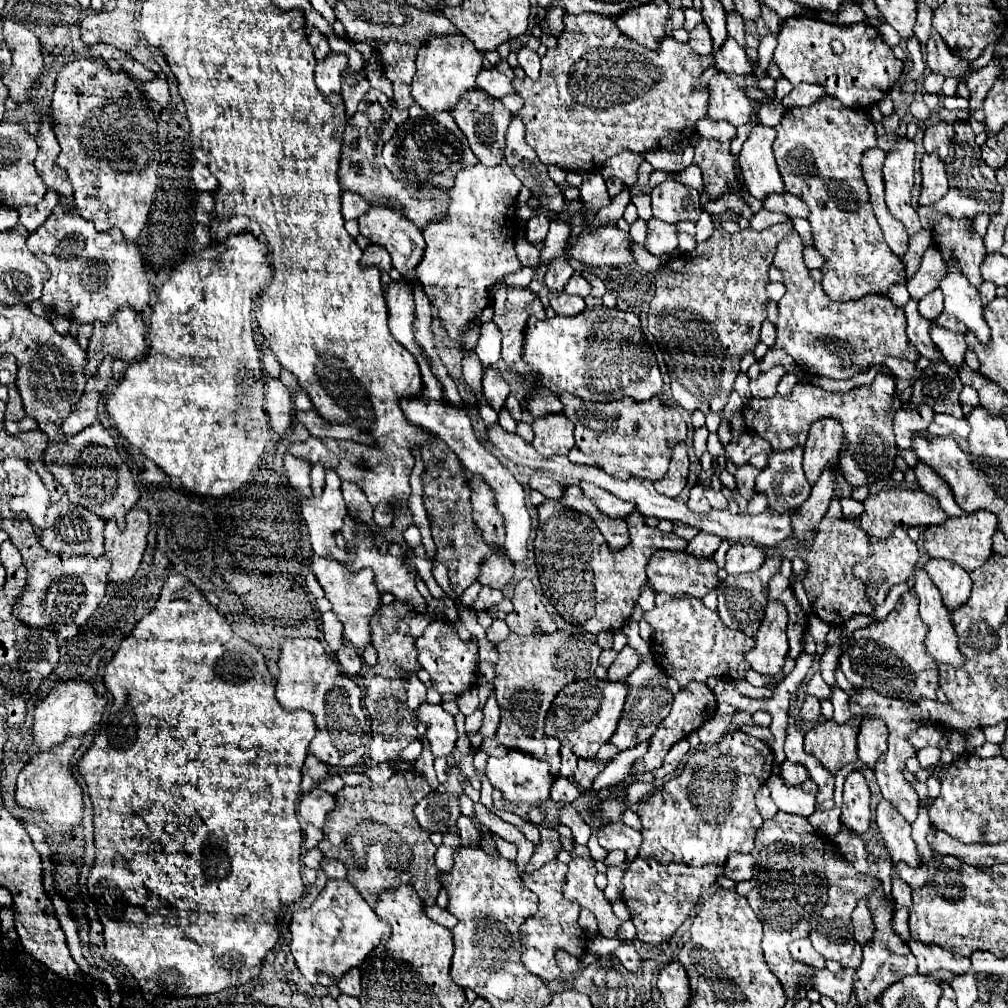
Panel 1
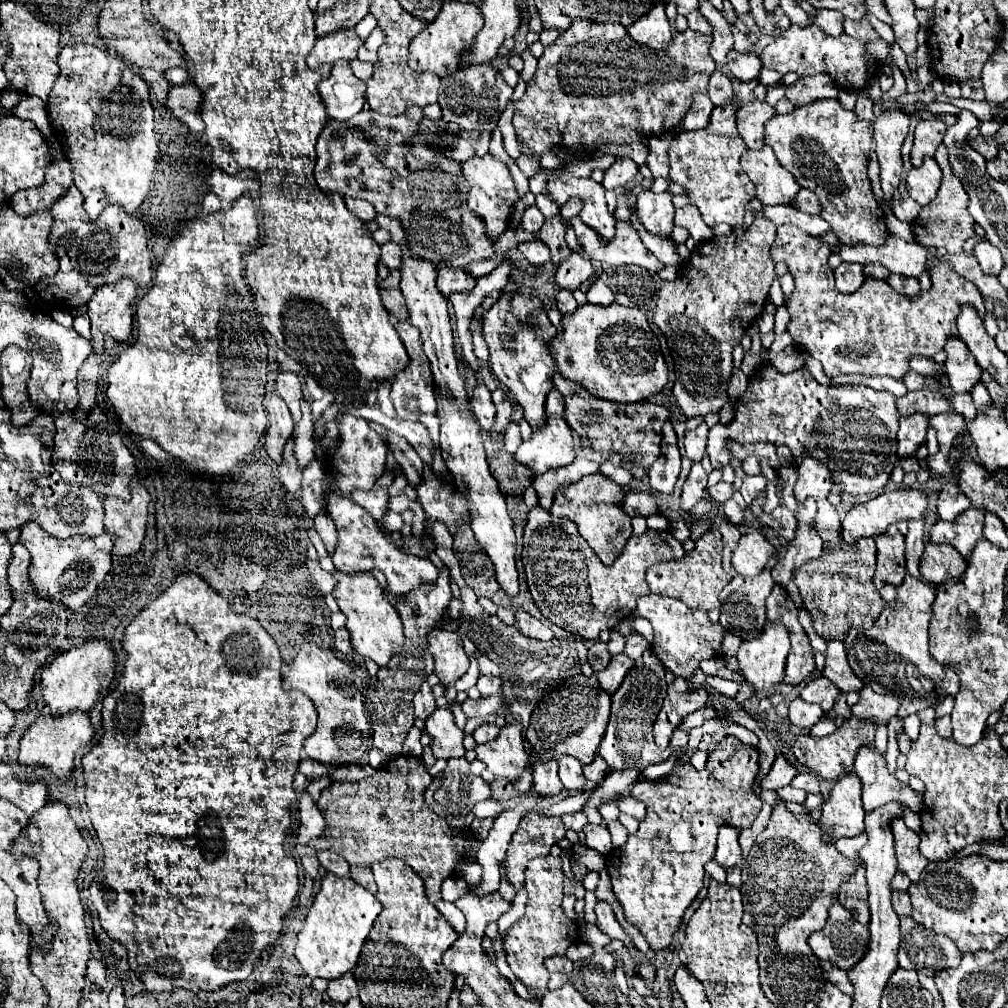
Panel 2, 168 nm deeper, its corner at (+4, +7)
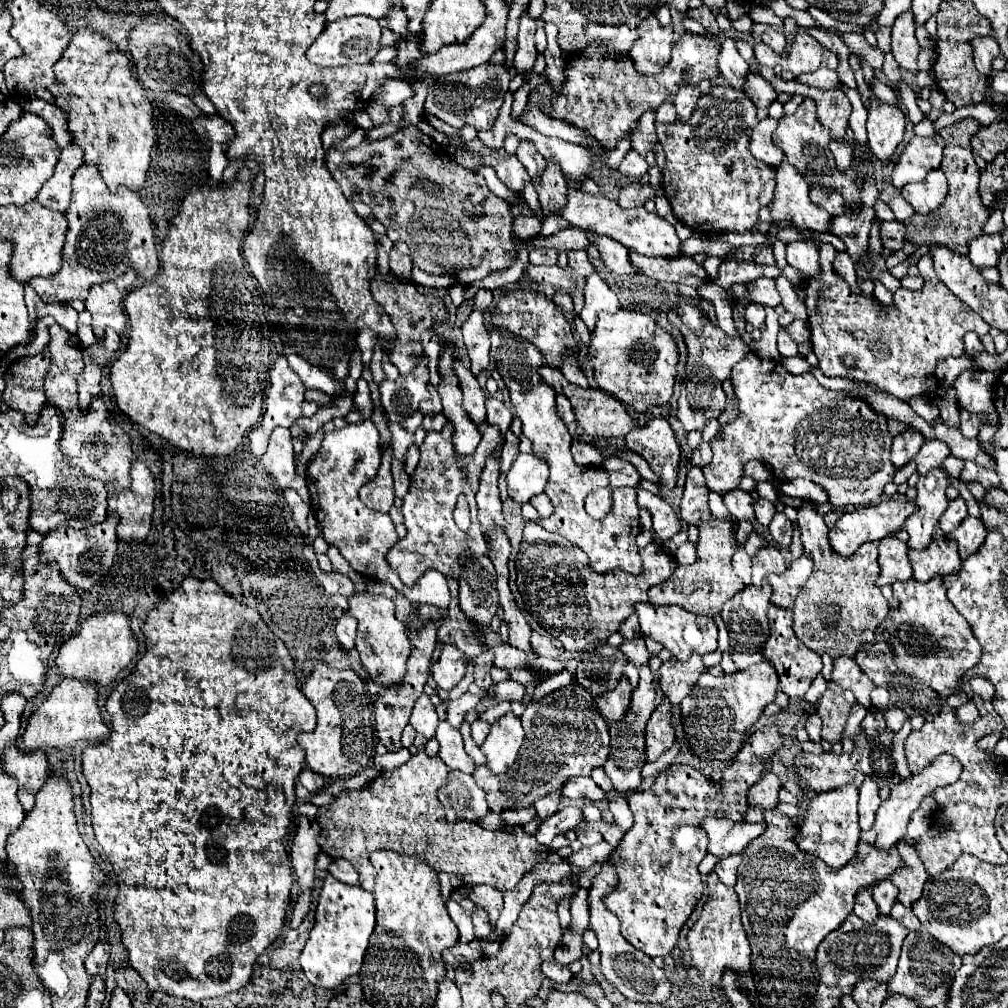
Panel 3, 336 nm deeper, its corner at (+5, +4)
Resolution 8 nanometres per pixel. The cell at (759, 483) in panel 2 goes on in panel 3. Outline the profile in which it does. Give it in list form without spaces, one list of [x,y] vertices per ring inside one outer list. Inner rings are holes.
[[[753,498],[753,510],[755,510],[755,518],[757,518],[757,522],[761,524],[761,526],[765,526],[767,528],[767,524],[771,522],[771,518],[775,516],[775,506],[769,502],[769,500],[765,500],[765,498]]]

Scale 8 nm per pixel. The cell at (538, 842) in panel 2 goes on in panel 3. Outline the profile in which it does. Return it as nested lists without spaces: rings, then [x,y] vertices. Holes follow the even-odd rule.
[[[423,748],[411,760],[395,770],[379,774],[369,786],[365,786],[359,792],[341,792],[329,806],[321,806],[317,812],[317,822],[321,824],[321,834],[317,838],[321,852],[333,856],[333,858],[345,858],[349,860],[355,870],[359,872],[359,884],[367,890],[373,892],[373,866],[369,862],[369,854],[375,850],[393,850],[397,854],[405,856],[417,856],[421,862],[429,864],[435,868],[437,878],[439,878],[439,890],[443,900],[447,902],[451,898],[451,892],[461,888],[461,886],[471,886],[471,884],[491,884],[495,886],[501,894],[513,890],[517,882],[523,878],[523,874],[531,872],[535,864],[545,862],[549,856],[547,846],[539,844],[535,836],[527,834],[521,826],[515,826],[513,832],[495,832],[481,828],[477,822],[455,822],[449,824],[445,820],[445,812],[437,800],[437,790],[445,782],[449,774],[449,768],[445,766],[443,760],[429,758]]]

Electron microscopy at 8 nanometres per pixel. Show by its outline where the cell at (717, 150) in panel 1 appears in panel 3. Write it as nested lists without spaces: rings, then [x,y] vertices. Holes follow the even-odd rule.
[[[713,86],[713,90],[695,106],[695,112],[689,122],[677,120],[675,124],[659,124],[657,122],[657,138],[665,152],[665,168],[663,168],[663,190],[675,216],[693,230],[703,234],[711,232],[747,232],[753,230],[757,222],[757,212],[761,206],[767,206],[773,198],[775,188],[775,168],[759,162],[749,152],[749,134],[757,124],[757,108],[747,98],[743,90],[735,90],[731,86]]]

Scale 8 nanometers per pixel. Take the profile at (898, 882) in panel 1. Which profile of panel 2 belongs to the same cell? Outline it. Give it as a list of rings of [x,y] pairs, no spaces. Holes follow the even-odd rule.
[[[894,891],[892,893],[892,907],[894,907],[894,911],[896,911],[898,917],[908,917],[910,911],[912,911],[908,893],[906,891]]]

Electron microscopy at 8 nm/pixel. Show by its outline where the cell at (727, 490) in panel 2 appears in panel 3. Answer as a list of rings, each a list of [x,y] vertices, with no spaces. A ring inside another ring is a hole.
[[[731,490],[731,494],[721,494],[723,498],[723,504],[727,506],[727,510],[731,512],[733,518],[741,520],[741,518],[747,518],[747,520],[753,520],[755,514],[753,514],[753,508],[751,508],[751,494],[749,492],[743,492],[743,490]]]

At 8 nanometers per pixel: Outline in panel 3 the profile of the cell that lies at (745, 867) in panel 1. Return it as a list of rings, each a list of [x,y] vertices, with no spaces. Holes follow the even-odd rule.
[[[707,818],[703,830],[709,834],[709,852],[723,860],[733,854],[741,854],[751,840],[763,834],[765,826],[761,822],[733,822],[729,818]]]

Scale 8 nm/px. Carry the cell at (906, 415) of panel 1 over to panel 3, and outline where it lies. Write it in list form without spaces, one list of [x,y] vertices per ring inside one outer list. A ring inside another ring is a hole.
[[[909,428],[903,434],[895,436],[893,450],[891,450],[891,462],[897,468],[905,466],[909,460],[915,458],[915,450],[919,450],[923,446],[923,442],[925,442],[925,436],[915,428]]]

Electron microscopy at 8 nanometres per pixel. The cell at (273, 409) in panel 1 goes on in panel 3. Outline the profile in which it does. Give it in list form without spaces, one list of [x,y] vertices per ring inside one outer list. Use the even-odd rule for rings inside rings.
[[[275,428],[269,436],[267,452],[261,462],[269,474],[279,482],[281,488],[297,488],[305,492],[303,480],[295,474],[295,450],[291,444],[291,432],[287,428]]]

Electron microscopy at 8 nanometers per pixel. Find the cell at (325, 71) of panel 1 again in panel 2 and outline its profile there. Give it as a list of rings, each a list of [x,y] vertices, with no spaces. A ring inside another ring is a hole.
[[[340,29],[340,31],[328,33],[316,39],[314,49],[306,57],[306,63],[310,69],[316,69],[324,63],[334,63],[338,59],[352,61],[356,59],[356,51],[360,49],[362,43],[364,41],[356,35],[354,29]]]

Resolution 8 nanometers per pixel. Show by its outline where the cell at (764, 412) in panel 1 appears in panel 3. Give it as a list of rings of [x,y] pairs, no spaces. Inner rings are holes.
[[[747,354],[739,364],[733,366],[733,370],[731,370],[731,380],[733,380],[735,396],[737,396],[737,400],[739,400],[739,416],[737,416],[733,422],[725,424],[725,426],[719,430],[719,434],[711,440],[713,460],[703,468],[705,478],[707,478],[707,486],[709,486],[711,490],[723,494],[723,492],[729,492],[729,490],[737,488],[739,478],[743,476],[743,466],[745,466],[749,460],[761,460],[763,464],[769,464],[769,466],[773,468],[775,478],[779,478],[779,480],[791,480],[791,478],[799,478],[799,476],[801,476],[801,478],[807,478],[807,480],[811,480],[811,482],[815,482],[815,484],[821,484],[821,486],[827,490],[829,502],[831,502],[835,508],[865,506],[865,504],[871,504],[871,502],[879,500],[879,496],[883,494],[885,484],[889,484],[889,482],[893,480],[895,470],[897,470],[895,466],[891,466],[891,458],[889,458],[889,456],[891,456],[891,440],[893,440],[893,436],[889,434],[889,430],[887,430],[887,418],[885,418],[881,412],[871,410],[871,406],[867,406],[867,402],[863,402],[861,398],[851,398],[851,394],[843,394],[843,390],[827,390],[827,388],[823,388],[823,386],[815,380],[813,374],[799,374],[799,376],[793,376],[793,374],[789,374],[789,372],[783,368],[781,362],[777,362],[777,360],[761,360],[761,358],[757,358],[755,354]]]

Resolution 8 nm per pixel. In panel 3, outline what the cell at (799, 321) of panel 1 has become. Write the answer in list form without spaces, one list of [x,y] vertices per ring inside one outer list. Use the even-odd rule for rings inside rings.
[[[819,242],[821,272],[807,280],[803,288],[809,314],[811,346],[819,358],[819,370],[825,376],[843,376],[875,384],[889,394],[907,400],[917,394],[933,394],[939,386],[933,370],[947,356],[963,356],[963,336],[975,330],[979,336],[989,332],[987,322],[971,310],[961,298],[955,298],[931,266],[931,256],[921,256],[917,263],[925,278],[921,292],[899,288],[893,294],[893,304],[883,304],[873,294],[855,294],[845,278],[835,272],[833,258],[837,250]]]

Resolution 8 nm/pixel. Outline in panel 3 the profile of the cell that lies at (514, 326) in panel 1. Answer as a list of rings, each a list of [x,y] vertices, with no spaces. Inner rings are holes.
[[[493,328],[489,336],[491,336],[491,358],[495,360],[495,368],[509,390],[511,404],[523,422],[523,434],[533,442],[533,454],[549,462],[549,482],[545,494],[551,498],[555,510],[551,516],[539,520],[539,524],[549,532],[559,532],[569,542],[579,546],[589,556],[591,568],[599,574],[611,572],[615,568],[631,574],[641,574],[641,558],[639,548],[635,544],[635,536],[641,532],[635,488],[618,488],[618,493],[612,495],[611,512],[601,520],[593,520],[585,512],[583,504],[587,494],[593,492],[595,488],[608,487],[609,478],[603,472],[603,468],[579,466],[573,462],[569,452],[571,436],[555,410],[555,390],[539,376],[539,368],[545,364],[543,356],[539,354],[539,350],[535,350],[535,346],[531,346],[531,342],[521,342],[513,350],[507,350],[507,336],[503,336],[499,328]]]

